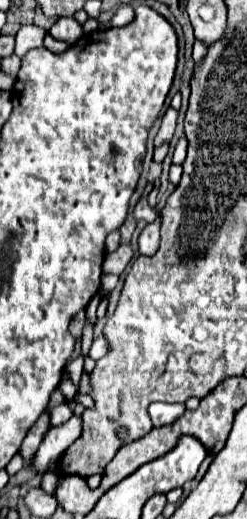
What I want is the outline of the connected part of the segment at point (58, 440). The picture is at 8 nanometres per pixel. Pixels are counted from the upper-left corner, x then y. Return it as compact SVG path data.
M72 415L66 423L52 427L46 433L40 449L36 451L36 455L32 459L36 471L42 471L42 473L48 471L48 463L52 459L60 457L80 435L82 435L82 419L78 415Z

